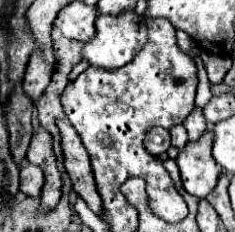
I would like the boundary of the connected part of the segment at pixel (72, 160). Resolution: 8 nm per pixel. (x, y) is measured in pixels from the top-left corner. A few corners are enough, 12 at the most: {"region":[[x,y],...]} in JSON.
{"region":[[56,121],[74,191],[100,215],[88,151],[70,123]]}

